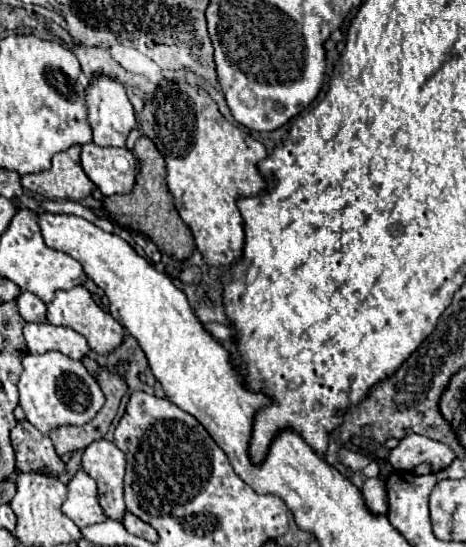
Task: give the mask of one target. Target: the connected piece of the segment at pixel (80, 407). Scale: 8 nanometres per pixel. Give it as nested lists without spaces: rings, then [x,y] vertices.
[[[47,351],[43,355],[29,353],[23,357],[23,371],[19,377],[19,405],[25,411],[25,419],[43,435],[59,425],[89,423],[103,403],[103,391],[81,361],[75,361],[59,351]]]

